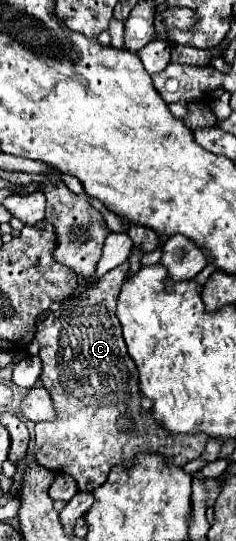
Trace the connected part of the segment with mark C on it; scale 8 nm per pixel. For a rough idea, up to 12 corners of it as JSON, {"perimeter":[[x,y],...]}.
{"perimeter":[[129,261],[37,323],[57,419],[39,465],[105,483],[137,453],[183,467],[205,433],[141,407],[115,305]]}

